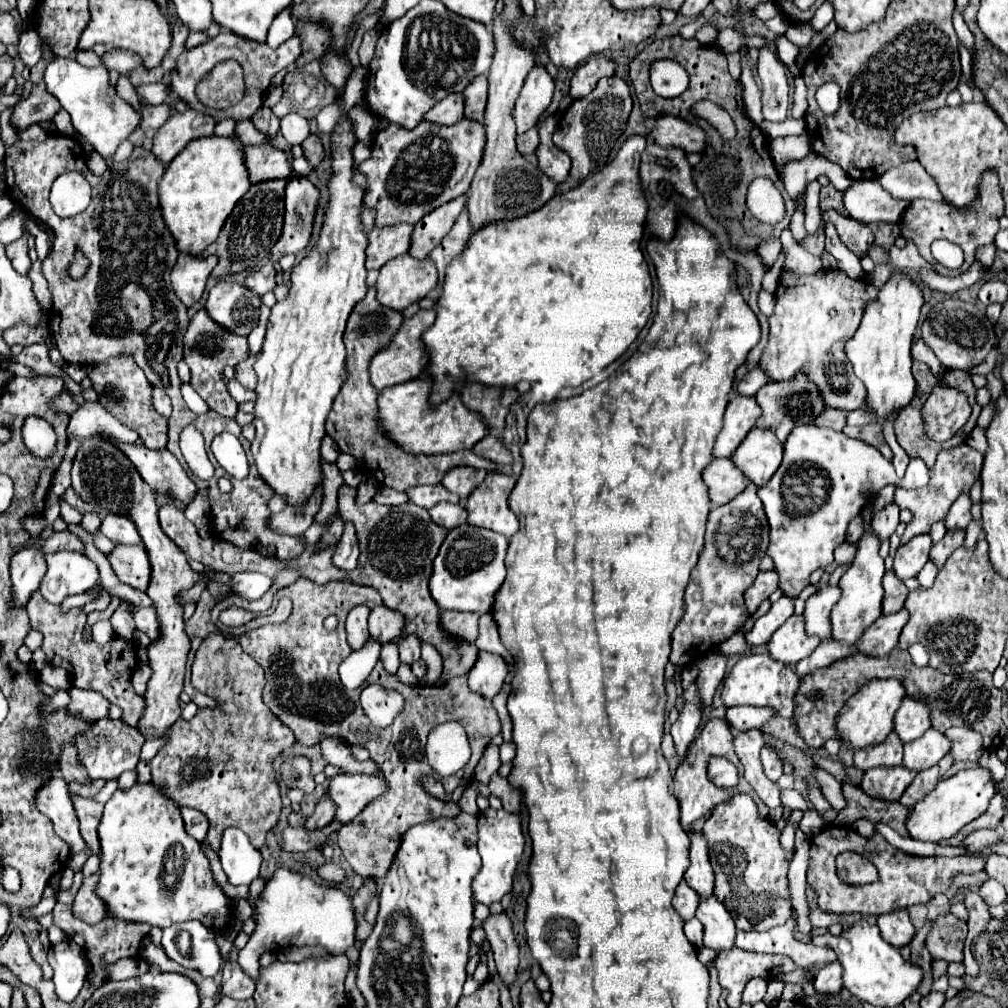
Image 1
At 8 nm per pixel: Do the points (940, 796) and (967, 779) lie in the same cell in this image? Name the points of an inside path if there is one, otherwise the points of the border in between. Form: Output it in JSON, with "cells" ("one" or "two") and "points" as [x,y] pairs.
{"cells":"one","points":[[952,786]]}

